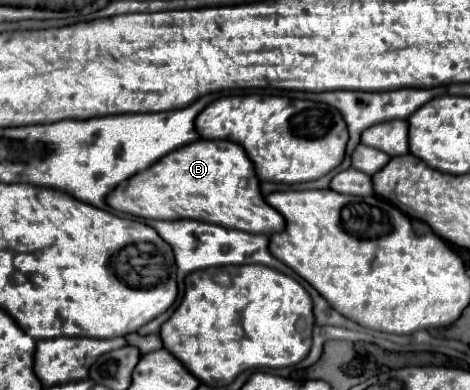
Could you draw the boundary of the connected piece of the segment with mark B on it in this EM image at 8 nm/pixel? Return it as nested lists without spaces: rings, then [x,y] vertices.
[[[199,139],[171,151],[149,169],[135,173],[127,181],[121,181],[107,195],[107,205],[115,211],[141,219],[197,219],[229,229],[265,227],[241,229],[263,235],[273,235],[285,229],[283,217],[265,203],[253,163],[249,163],[243,147],[229,141]]]

